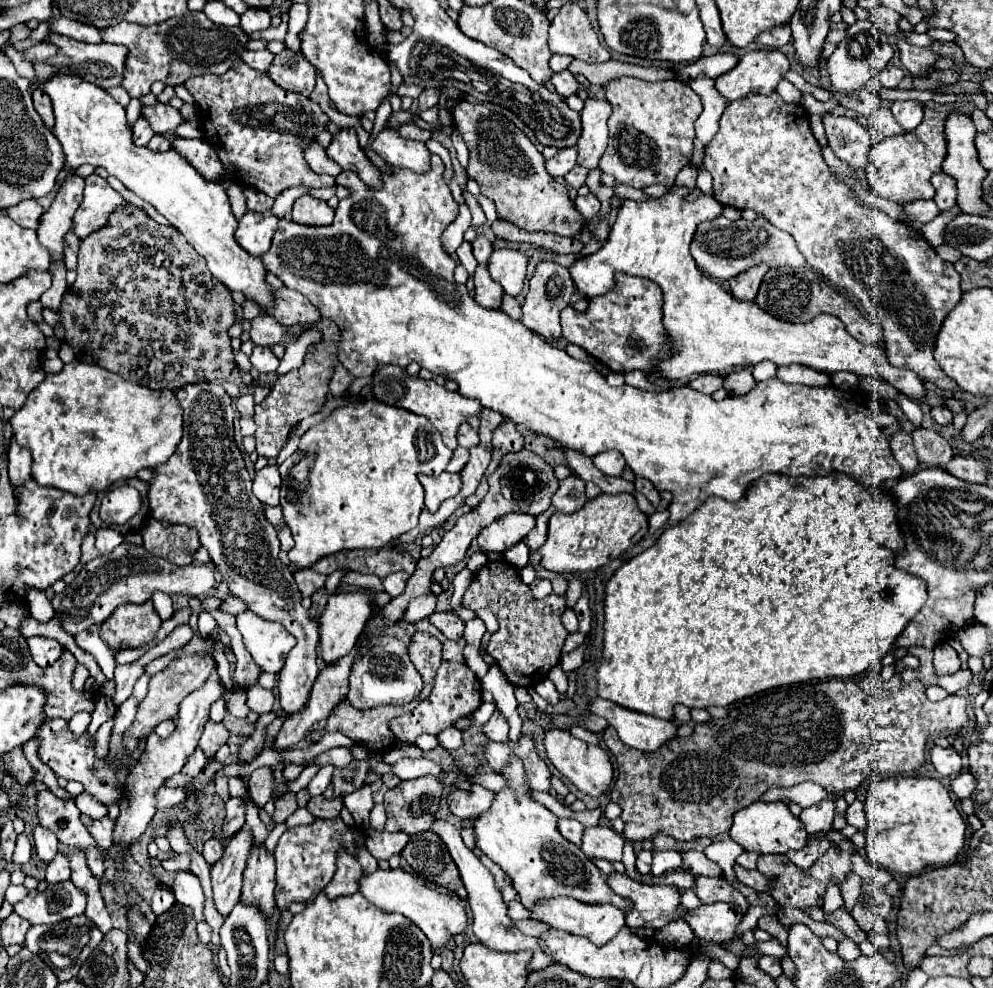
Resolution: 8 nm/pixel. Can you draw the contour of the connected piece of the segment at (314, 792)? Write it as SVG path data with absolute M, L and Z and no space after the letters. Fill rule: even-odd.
M329 764L329 766L323 766L323 768L317 772L317 776L307 784L309 794L311 794L311 796L319 796L319 794L323 794L325 788L329 786L329 782L331 782L333 772L335 772L335 766L331 766L331 764Z

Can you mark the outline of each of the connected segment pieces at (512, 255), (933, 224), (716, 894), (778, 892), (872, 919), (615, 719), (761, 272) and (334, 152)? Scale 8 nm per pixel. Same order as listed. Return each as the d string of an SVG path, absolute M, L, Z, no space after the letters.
M513 248L495 250L489 262L489 274L497 284L501 284L505 294L517 298L527 274L527 254Z
M955 206L955 210L941 212L937 218L933 218L931 222L927 222L927 224L921 228L923 236L927 238L927 242L929 242L933 248L935 248L935 246L939 246L939 244L943 244L943 242L941 242L941 234L943 234L943 230L945 230L947 222L951 222L951 218L953 218L955 214L961 214L959 206Z
M689 874L693 878L693 890L699 896L699 900L703 904L711 904L711 902L731 902L737 906L743 906L743 912L747 910L747 900L745 896L735 890L727 880L723 878L707 878L707 876L699 876L699 874Z
M841 840L841 842L833 844L821 858L817 858L815 864L807 870L797 868L785 854L759 856L757 870L771 882L771 896L777 900L779 906L791 906L791 908L799 908L805 912L805 910L823 906L823 896L831 882L841 888L847 874L851 872L851 856L853 854L857 854L855 844L851 840Z
M853 908L853 910L851 910L851 916L853 916L853 920L859 924L859 928L863 928L867 934L873 932L873 930L879 930L879 932L883 932L883 934L889 934L887 924L885 924L877 914L869 912L867 908Z
M595 698L591 702L591 714L603 716L619 734L619 738L637 750L657 750L665 740L677 734L677 726L663 718L651 718L649 714L639 714L613 704L605 698Z
M755 266L755 270L747 270L747 274L739 274L739 278L729 280L731 294L737 300L749 300L749 302L753 302L757 292L759 292L761 280L763 280L767 270L769 270L769 266Z
M343 128L337 136L333 136L333 142L327 148L327 154L343 170L355 170L367 188L377 190L379 186L383 186L383 178L379 174L379 168L373 166L373 162L363 154L355 130Z

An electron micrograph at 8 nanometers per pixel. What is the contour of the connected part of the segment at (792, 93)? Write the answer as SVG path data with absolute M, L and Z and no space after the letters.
M783 80L783 84L779 84L777 86L777 90L775 90L785 102L791 102L791 104L801 104L801 92L789 82L789 80Z

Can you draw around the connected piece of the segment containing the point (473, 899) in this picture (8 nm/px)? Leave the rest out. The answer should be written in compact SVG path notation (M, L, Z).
M439 820L435 822L435 826L431 828L435 834L439 834L443 838L443 842L447 844L449 848L449 854L451 858L455 860L459 872L461 872L461 880L469 892L469 904L471 904L471 912L473 912L473 934L479 938L479 942L495 952L517 952L517 950L525 950L529 948L529 952L533 954L531 960L527 962L527 970L529 972L537 972L537 970L543 970L543 968L549 968L553 964L557 964L555 958L551 958L545 950L541 950L539 946L539 938L535 936L525 936L521 930L515 928L515 920L509 918L509 904L503 900L501 892L495 888L493 884L493 876L491 872L481 864L481 860L473 854L473 850L469 850L463 840L461 840L461 834L455 826L451 826L449 822L445 820Z

